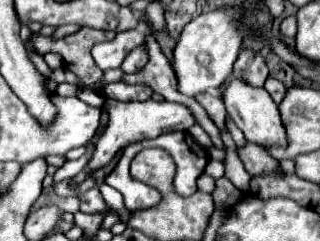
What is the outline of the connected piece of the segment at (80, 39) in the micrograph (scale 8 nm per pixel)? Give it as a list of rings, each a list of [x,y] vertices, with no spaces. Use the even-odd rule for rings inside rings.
[[[83,27],[77,33],[67,35],[59,41],[37,35],[33,39],[33,43],[35,43],[35,49],[39,55],[49,53],[49,51],[59,53],[63,57],[63,63],[67,65],[67,69],[73,71],[81,79],[81,87],[95,91],[103,73],[91,57],[91,47],[101,41],[111,41],[113,37],[115,37],[113,31],[99,31],[99,29]]]

